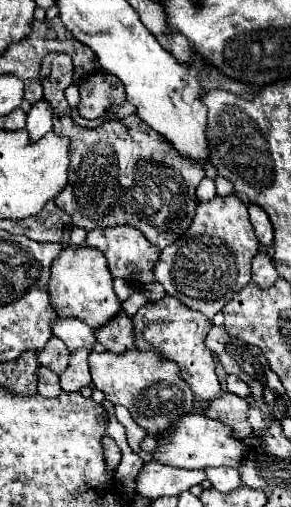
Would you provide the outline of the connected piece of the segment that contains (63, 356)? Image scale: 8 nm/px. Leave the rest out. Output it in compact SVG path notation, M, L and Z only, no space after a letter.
M53 336L53 340L49 340L49 344L45 344L45 348L37 354L37 360L41 366L49 368L55 374L65 372L67 362L69 362L69 350L65 348L65 344Z

